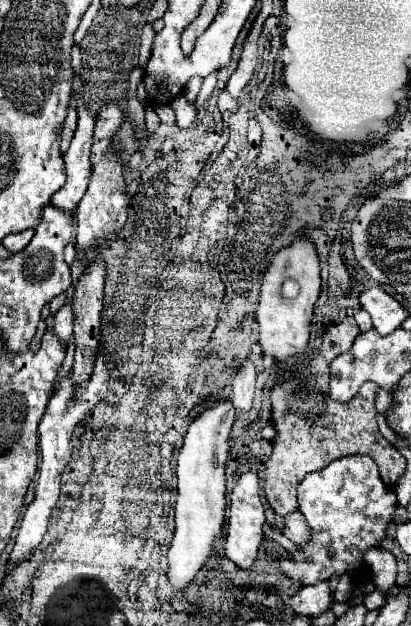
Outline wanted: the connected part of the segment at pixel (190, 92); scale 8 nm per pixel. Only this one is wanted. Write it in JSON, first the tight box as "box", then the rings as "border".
{"box":[184,77,202,103],"border":[[[192,77],[192,81],[188,81],[188,85],[186,85],[186,89],[184,89],[186,101],[194,103],[194,101],[196,101],[196,95],[198,95],[198,91],[200,91],[200,87],[202,87],[202,79],[200,79],[200,77]]]}

